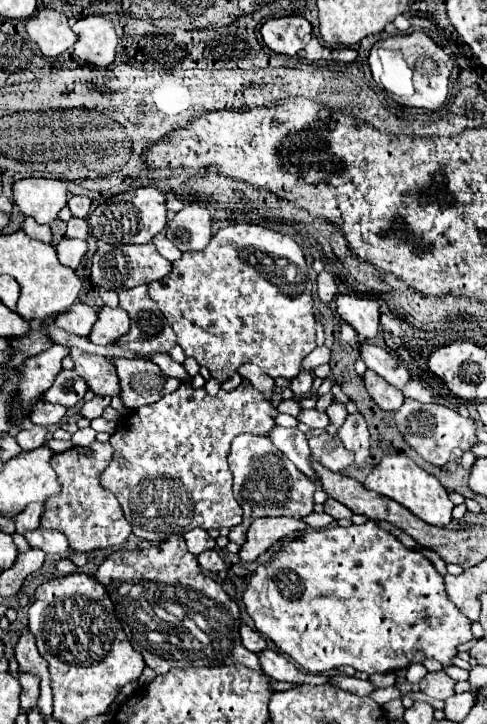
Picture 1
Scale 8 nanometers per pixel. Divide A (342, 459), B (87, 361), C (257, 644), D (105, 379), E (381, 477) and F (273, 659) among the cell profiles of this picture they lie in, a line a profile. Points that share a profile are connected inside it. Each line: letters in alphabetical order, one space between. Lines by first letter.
A
B D
C
E
F

